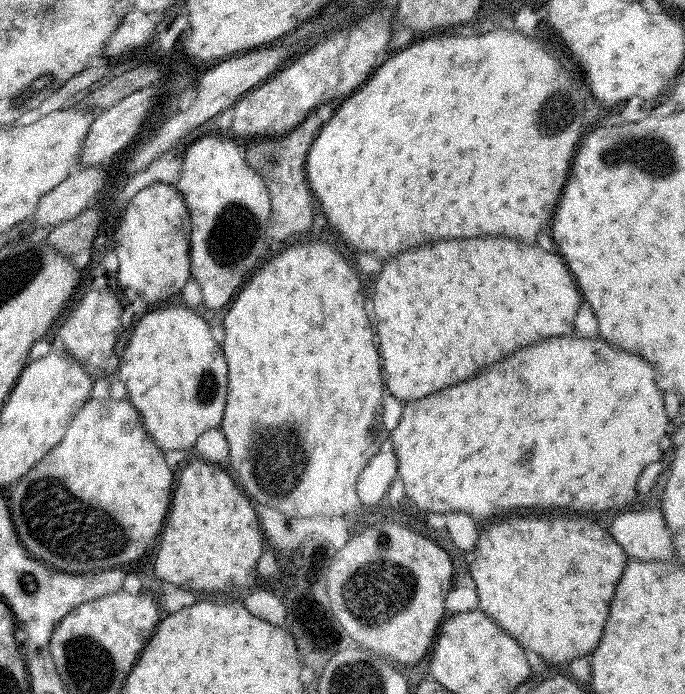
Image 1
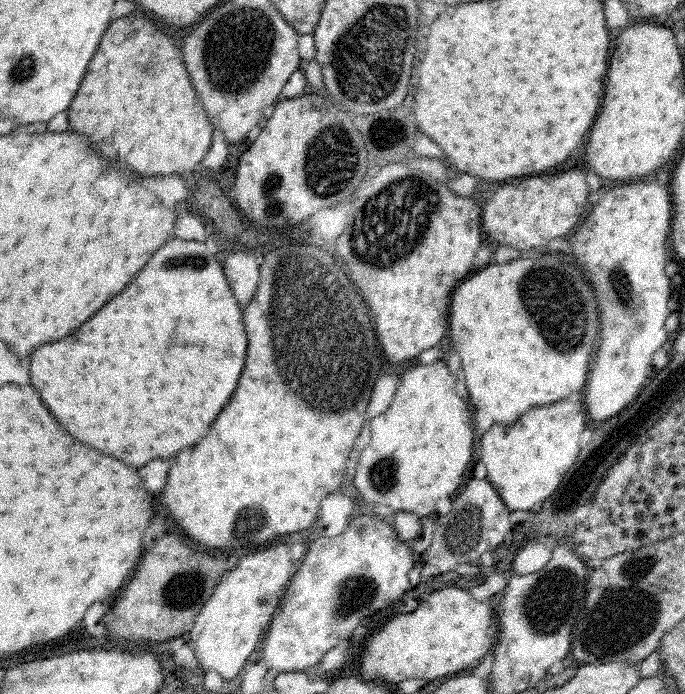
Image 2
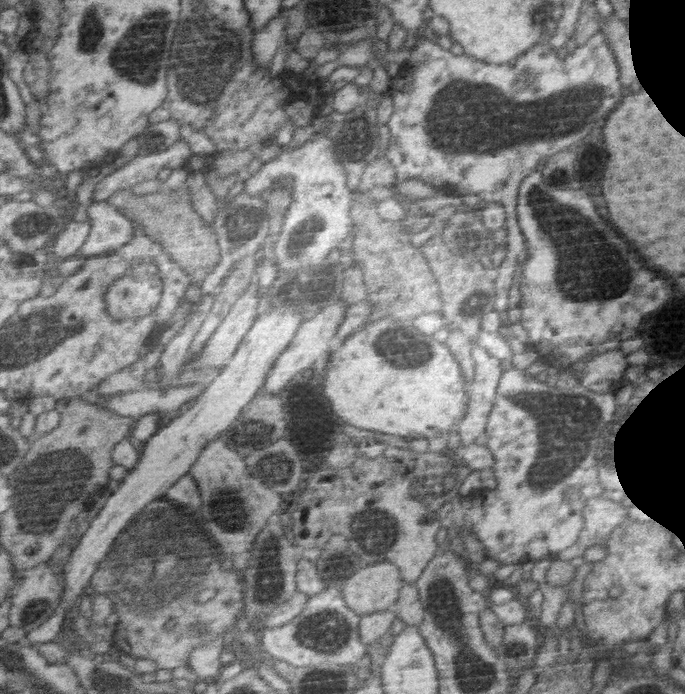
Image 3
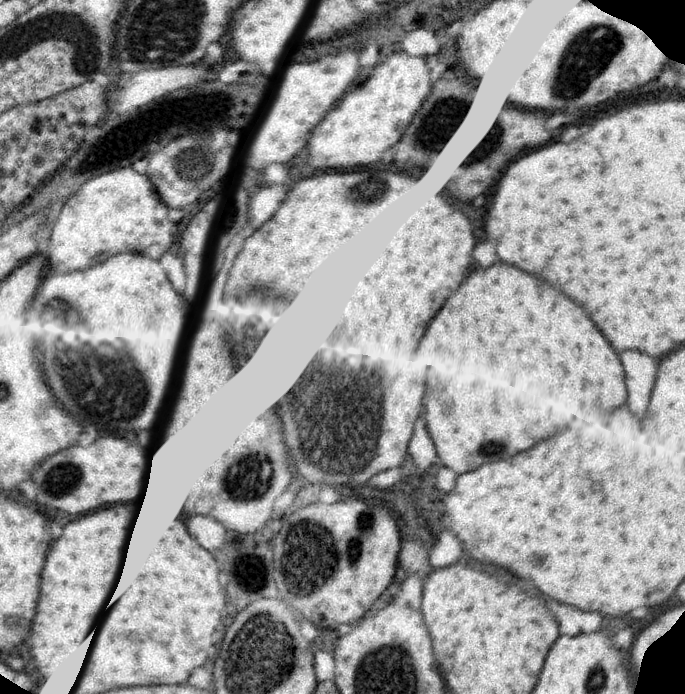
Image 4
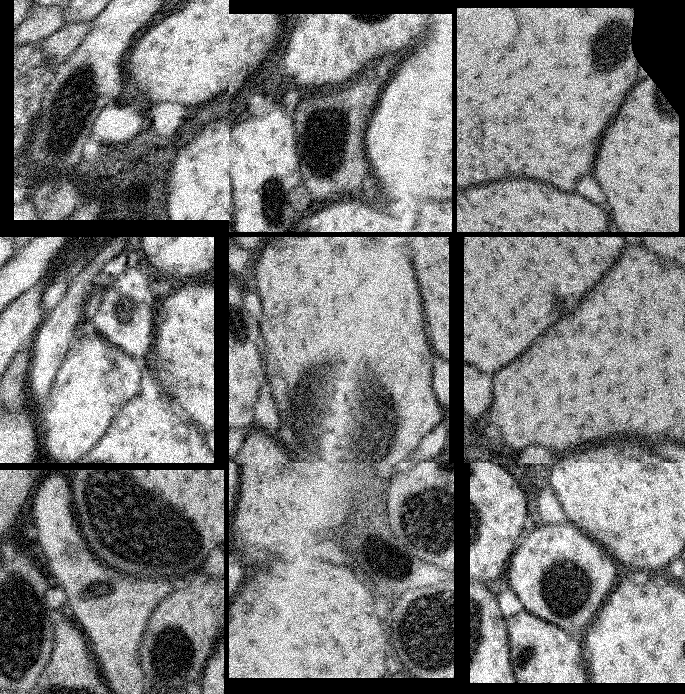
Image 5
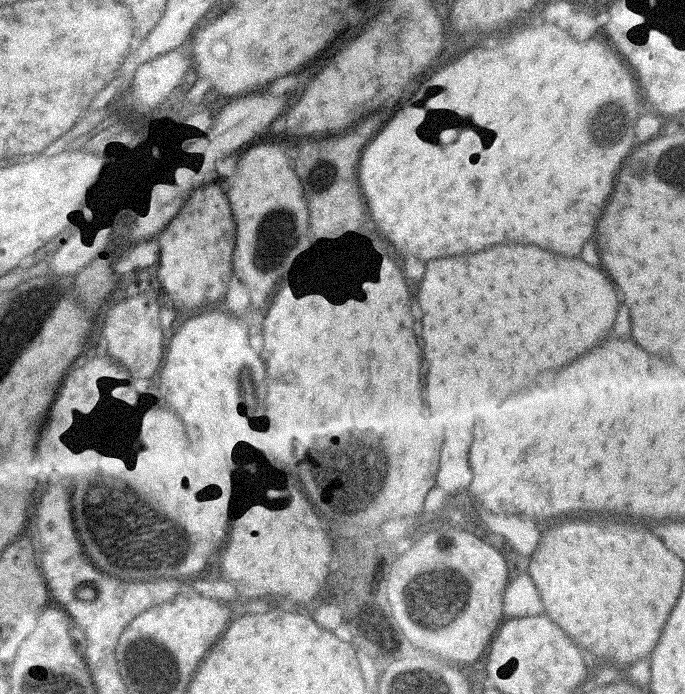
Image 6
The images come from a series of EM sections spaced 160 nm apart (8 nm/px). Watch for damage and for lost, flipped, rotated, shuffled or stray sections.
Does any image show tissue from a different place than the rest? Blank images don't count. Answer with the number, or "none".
3

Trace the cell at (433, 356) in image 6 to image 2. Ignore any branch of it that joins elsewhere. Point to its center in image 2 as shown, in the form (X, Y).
(149, 373)

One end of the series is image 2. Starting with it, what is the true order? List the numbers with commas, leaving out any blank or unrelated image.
2, 4, 5, 6, 1

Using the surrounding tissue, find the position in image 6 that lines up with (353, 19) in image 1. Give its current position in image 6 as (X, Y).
(391, 41)

